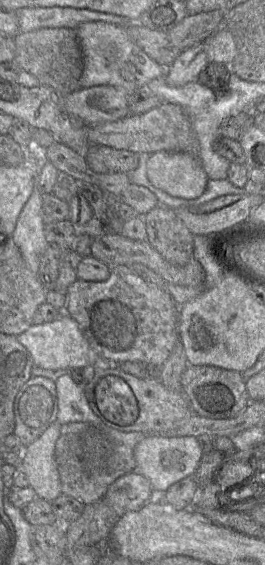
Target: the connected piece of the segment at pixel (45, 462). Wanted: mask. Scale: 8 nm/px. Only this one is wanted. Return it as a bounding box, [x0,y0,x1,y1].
[18,421,62,502]

